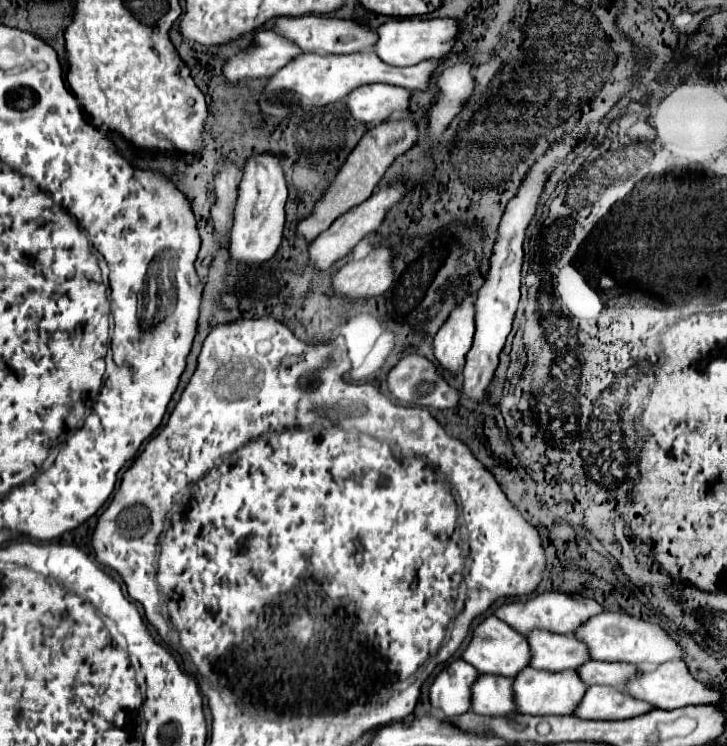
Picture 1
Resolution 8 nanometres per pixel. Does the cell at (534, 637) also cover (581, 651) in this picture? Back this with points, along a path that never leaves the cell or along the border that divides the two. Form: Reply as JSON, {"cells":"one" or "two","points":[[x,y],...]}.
{"cells":"one","points":[[558,642]]}

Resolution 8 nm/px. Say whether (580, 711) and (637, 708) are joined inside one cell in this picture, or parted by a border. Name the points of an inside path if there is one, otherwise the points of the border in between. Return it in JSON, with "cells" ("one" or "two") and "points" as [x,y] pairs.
{"cells":"one","points":[[609,708]]}

